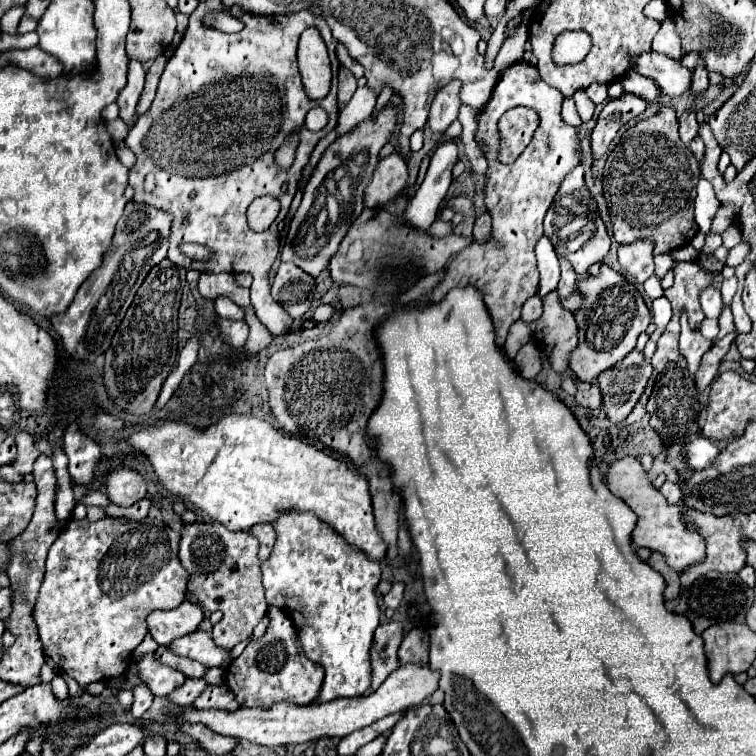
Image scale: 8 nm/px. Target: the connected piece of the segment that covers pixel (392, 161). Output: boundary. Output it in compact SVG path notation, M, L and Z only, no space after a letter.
M399 152L383 158L373 174L371 184L365 190L365 206L375 208L393 200L409 182L407 162Z

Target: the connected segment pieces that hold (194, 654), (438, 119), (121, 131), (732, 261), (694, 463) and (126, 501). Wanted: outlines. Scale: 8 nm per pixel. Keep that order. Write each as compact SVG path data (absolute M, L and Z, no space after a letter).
M195 630L193 634L187 634L187 636L171 642L169 648L179 656L187 656L191 660L205 664L207 668L221 666L229 658L229 652L215 646L211 640L211 634L201 632L201 630Z
M451 80L449 84L445 84L437 92L437 96L433 98L433 104L431 104L429 120L427 120L431 132L443 134L449 128L449 124L457 118L457 112L461 108L459 92L461 92L461 82L459 80Z
M120 118L107 122L106 127L111 139L115 143L123 141L129 131L127 125Z
M741 242L741 244L737 244L735 248L729 250L729 260L727 260L727 264L735 268L735 266L739 266L739 264L747 258L747 254L749 254L749 246L747 246L747 242Z
M703 436L691 438L691 440L687 442L685 450L687 450L689 466L691 466L693 470L705 470L707 466L713 466L715 458L719 456L719 448L717 448L711 440L707 440L707 438L703 438Z
M119 468L107 476L107 496L119 506L131 506L145 498L145 480L127 468Z

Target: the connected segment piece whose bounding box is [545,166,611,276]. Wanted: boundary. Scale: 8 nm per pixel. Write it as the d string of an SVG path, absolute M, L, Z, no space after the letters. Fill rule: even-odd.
M577 166L561 184L553 206L547 210L545 216L545 236L553 242L555 252L561 258L567 258L573 266L573 270L579 276L589 276L589 266L595 262L603 262L603 258L609 254L611 240L607 236L605 224L599 216L597 202L589 196L589 190L583 182L583 168Z

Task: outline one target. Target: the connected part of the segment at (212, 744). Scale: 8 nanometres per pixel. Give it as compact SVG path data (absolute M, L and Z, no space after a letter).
M179 722L179 730L197 738L205 752L227 754L235 746L235 738L227 738L227 736L221 736L221 734L211 734L211 730L207 730L205 726L183 726L183 722Z

